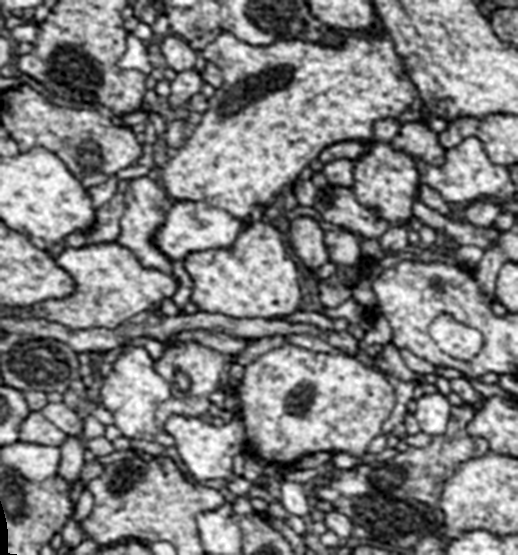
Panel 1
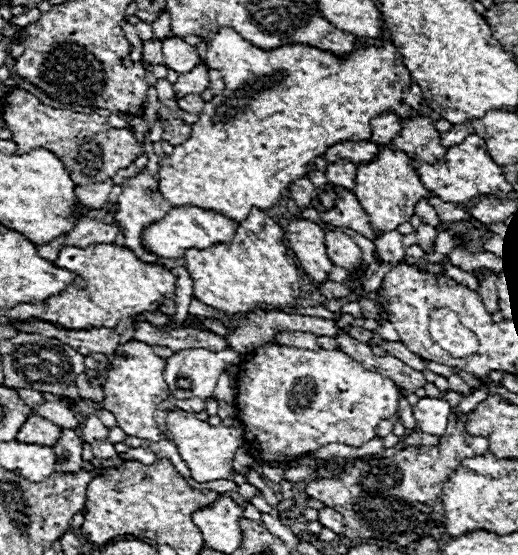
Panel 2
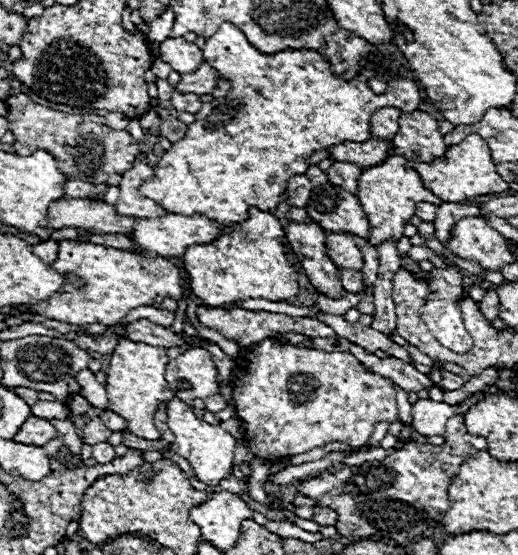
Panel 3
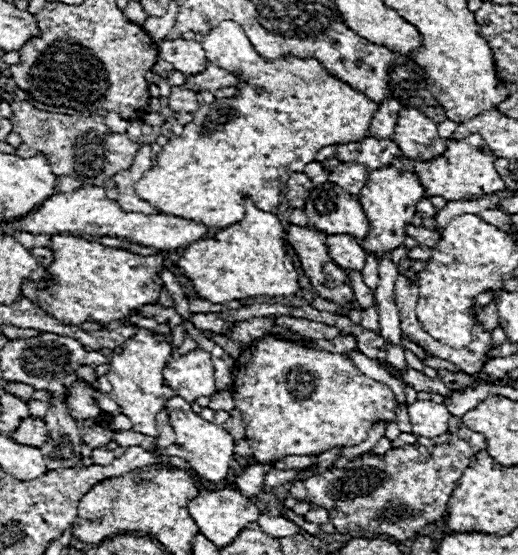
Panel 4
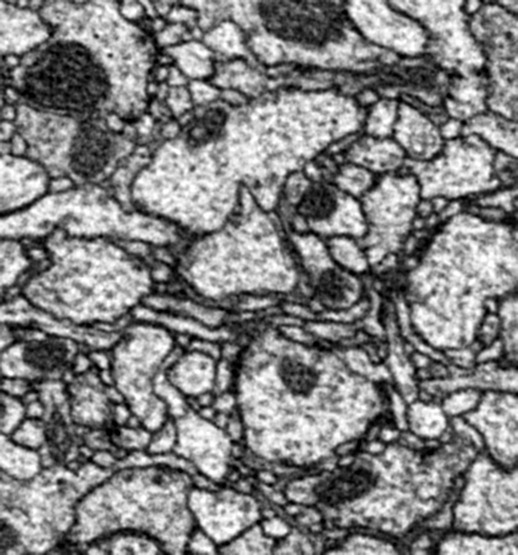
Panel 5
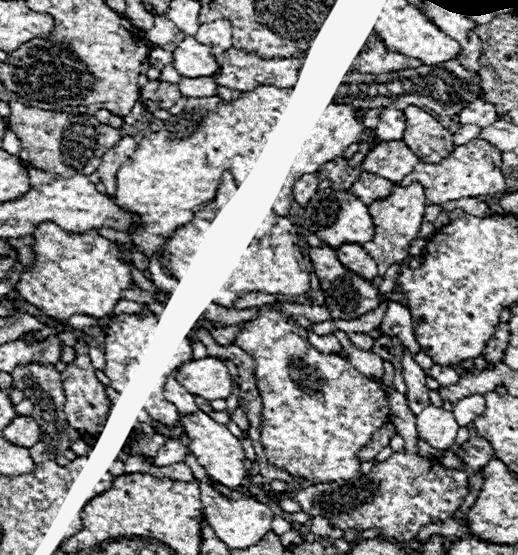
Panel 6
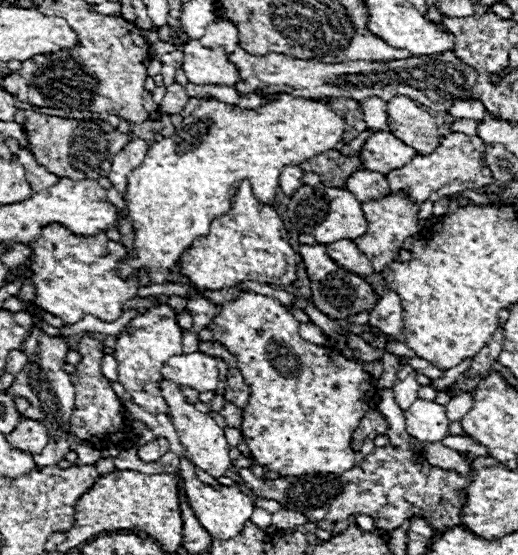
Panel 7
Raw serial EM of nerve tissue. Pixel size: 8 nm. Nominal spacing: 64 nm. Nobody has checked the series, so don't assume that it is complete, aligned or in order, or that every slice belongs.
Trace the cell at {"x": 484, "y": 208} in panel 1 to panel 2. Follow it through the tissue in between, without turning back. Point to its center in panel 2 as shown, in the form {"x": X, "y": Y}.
{"x": 488, "y": 212}

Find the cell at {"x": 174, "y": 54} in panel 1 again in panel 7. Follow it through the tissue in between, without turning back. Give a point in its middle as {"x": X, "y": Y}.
{"x": 203, "y": 67}

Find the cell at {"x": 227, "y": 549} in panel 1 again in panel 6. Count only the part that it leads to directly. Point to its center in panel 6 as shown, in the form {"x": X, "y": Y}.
{"x": 239, "y": 524}

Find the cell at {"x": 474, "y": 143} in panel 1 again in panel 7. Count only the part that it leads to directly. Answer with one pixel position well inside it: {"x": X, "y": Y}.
{"x": 459, "y": 164}

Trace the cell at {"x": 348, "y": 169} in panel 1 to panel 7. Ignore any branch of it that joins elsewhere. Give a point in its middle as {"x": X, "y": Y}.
{"x": 367, "y": 185}

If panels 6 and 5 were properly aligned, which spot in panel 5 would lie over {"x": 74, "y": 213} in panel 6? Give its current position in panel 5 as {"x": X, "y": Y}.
{"x": 83, "y": 218}

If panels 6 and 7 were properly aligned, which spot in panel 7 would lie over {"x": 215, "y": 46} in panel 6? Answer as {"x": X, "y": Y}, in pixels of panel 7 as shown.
{"x": 222, "y": 50}

